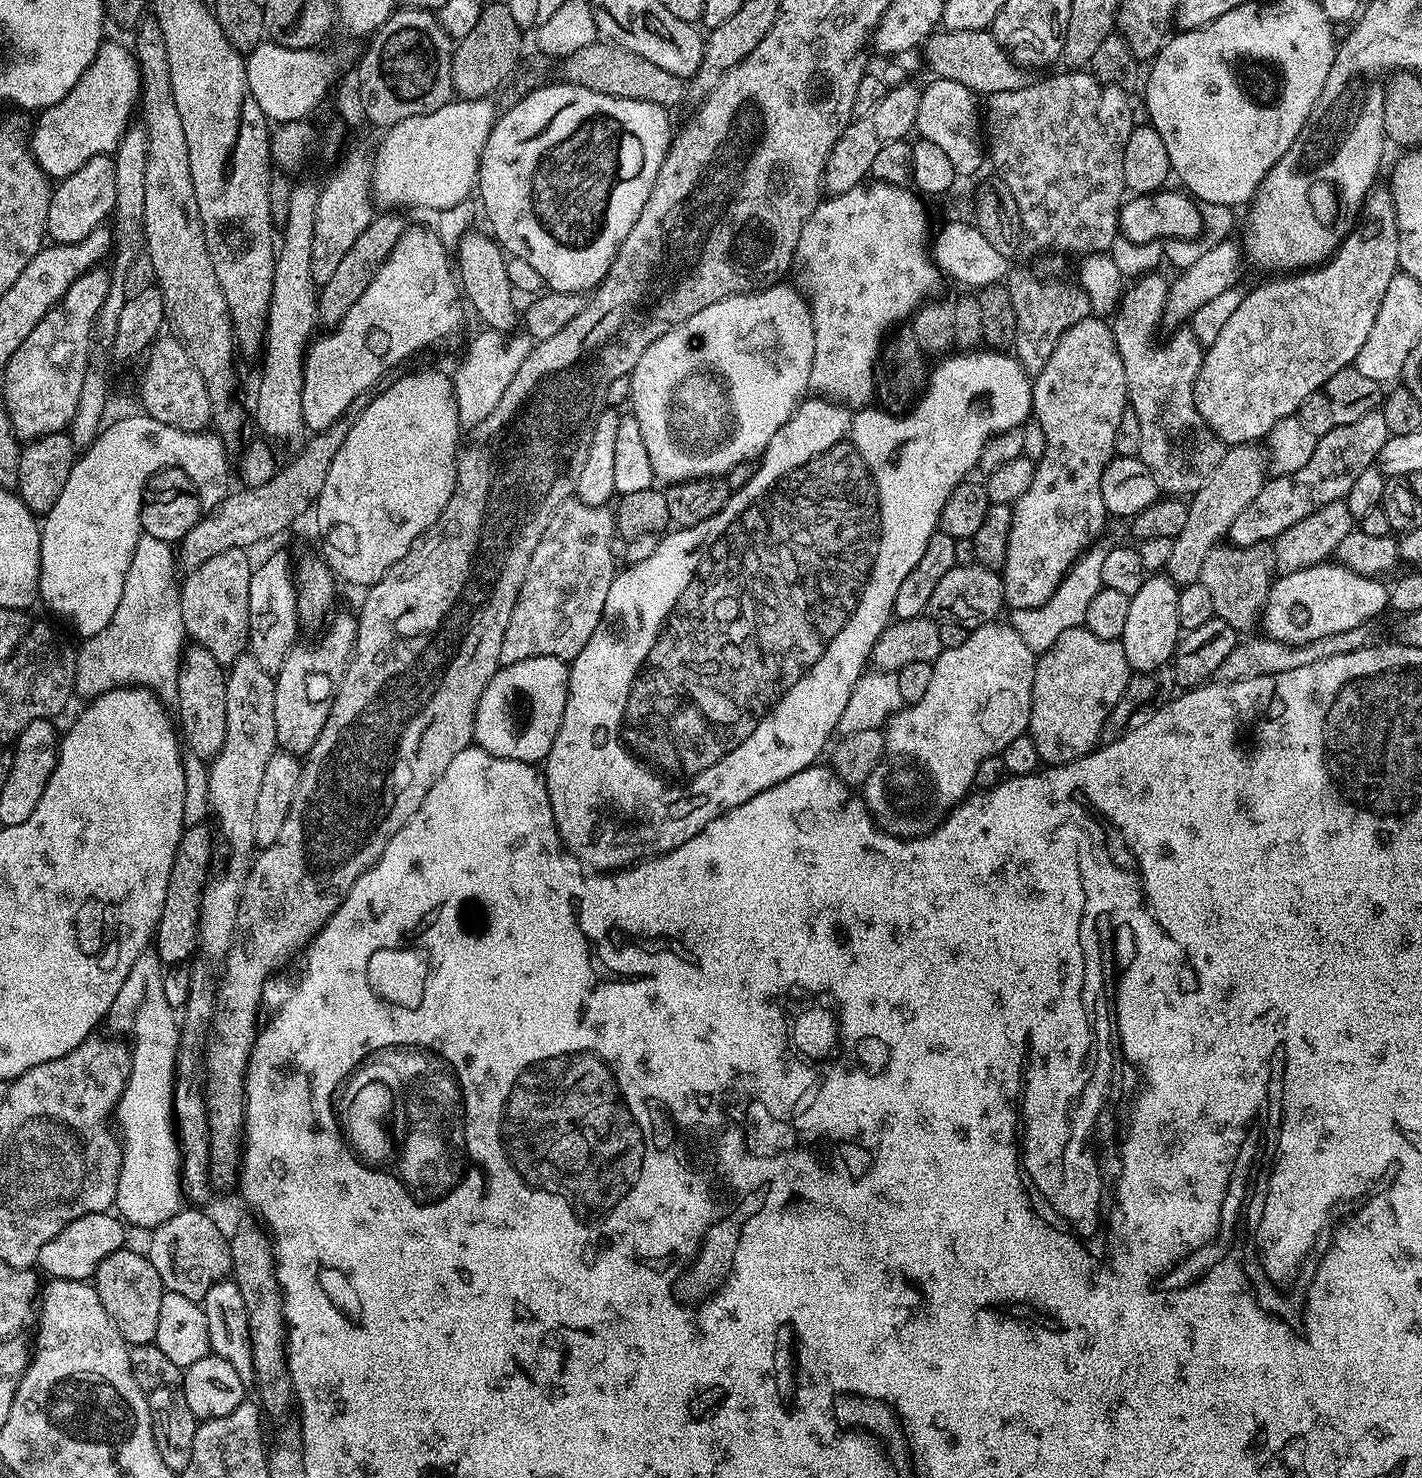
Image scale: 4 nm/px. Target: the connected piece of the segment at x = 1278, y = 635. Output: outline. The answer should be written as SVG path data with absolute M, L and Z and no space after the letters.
M1339 562L1315 564L1306 570L1277 575L1264 604L1263 635L1287 644L1305 644L1375 621L1375 616L1388 608L1389 585L1384 582L1374 576L1356 574Z

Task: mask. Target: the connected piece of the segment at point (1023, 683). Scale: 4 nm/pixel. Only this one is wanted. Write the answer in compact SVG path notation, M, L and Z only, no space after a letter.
M993 622L983 624L980 628L973 628L968 633L966 642L962 646L945 648L932 664L932 677L930 678L930 687L926 690L926 695L917 702L900 709L888 719L886 727L883 729L885 738L886 762L881 762L872 774L864 781L862 785L862 795L864 803L867 804L875 821L884 828L885 831L892 833L893 836L903 836L911 838L919 836L931 829L945 814L952 811L961 800L965 799L973 791L978 766L991 756L998 756L1006 750L1009 742L1014 742L1014 738L1025 735L1030 722L1030 710L1032 709L1032 687L1034 686L1034 670L1036 669L1037 654L1032 652L1022 640L1018 632L1012 628L1008 622Z

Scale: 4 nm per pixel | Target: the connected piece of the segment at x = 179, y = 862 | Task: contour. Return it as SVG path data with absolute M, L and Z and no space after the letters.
M203 824L189 825L175 852L174 864L170 870L170 879L166 886L166 900L163 902L163 914L154 933L154 951L168 966L181 965L199 947L200 938L200 898L204 885L210 878L210 860L212 858L212 836Z

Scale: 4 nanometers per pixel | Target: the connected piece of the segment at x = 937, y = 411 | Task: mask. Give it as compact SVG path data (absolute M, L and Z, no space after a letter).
M960 350L955 353L957 356L945 355L941 359L945 360L937 368L935 365L931 369L928 386L924 389L923 396L912 405L909 411L903 414L889 412L880 406L875 406L876 408L868 408L872 406L845 406L843 403L833 402L827 398L801 399L796 411L780 427L778 434L774 434L774 438L770 438L763 456L759 457L758 463L755 465L755 467L757 466L756 473L740 489L736 488L731 493L726 504L722 506L722 510L714 514L713 517L706 518L704 522L698 522L697 525L689 528L677 527L675 530L669 531L661 539L658 550L654 550L654 554L650 554L650 558L646 558L646 562L638 562L625 567L625 572L624 569L617 571L614 582L610 586L610 594L606 594L604 617L598 622L598 630L594 630L594 634L590 634L590 642L586 642L584 649L570 661L568 697L566 698L566 710L562 718L562 726L554 738L554 746L550 746L550 754L542 768L544 779L548 782L550 804L554 810L556 829L560 831L560 841L564 844L565 849L580 861L581 865L592 870L619 870L674 850L678 846L682 846L682 842L698 835L705 826L714 822L714 818L726 814L734 806L742 806L742 802L754 798L754 794L762 794L762 790L770 790L770 786L778 786L778 782L813 767L819 761L816 759L819 758L820 751L824 747L829 747L830 741L828 742L828 739L834 736L836 732L838 722L842 718L842 710L846 710L846 702L850 702L850 694L854 690L854 686L869 667L874 642L878 642L882 630L888 627L893 619L892 607L894 606L894 598L898 598L898 586L902 586L902 578L906 578L906 574L910 574L910 570L914 570L914 566L918 566L918 558L922 558L922 553L926 551L926 544L930 542L930 538L938 530L942 506L946 506L946 498L950 498L950 494L954 494L957 486L969 479L970 474L977 471L980 455L988 439L996 435L997 432L1021 427L1032 416L1032 380L1029 373L1025 372L1021 366L1020 361L1016 359L1015 355L1008 353L1007 356L1004 350L980 351Z

